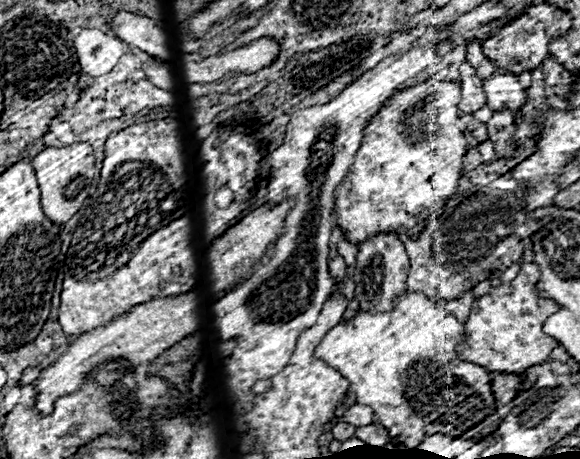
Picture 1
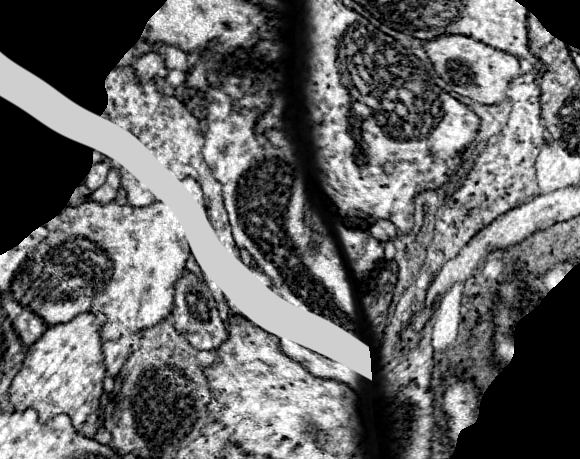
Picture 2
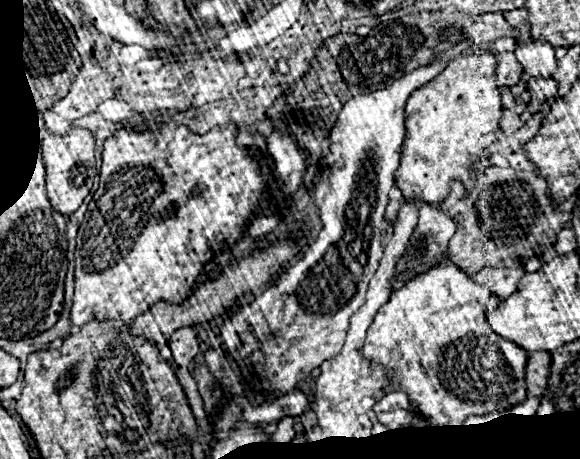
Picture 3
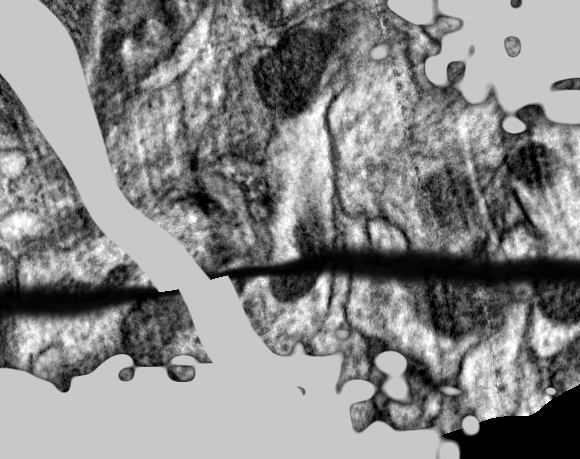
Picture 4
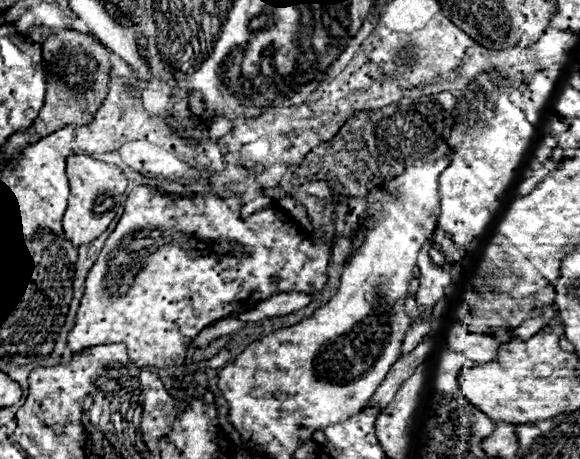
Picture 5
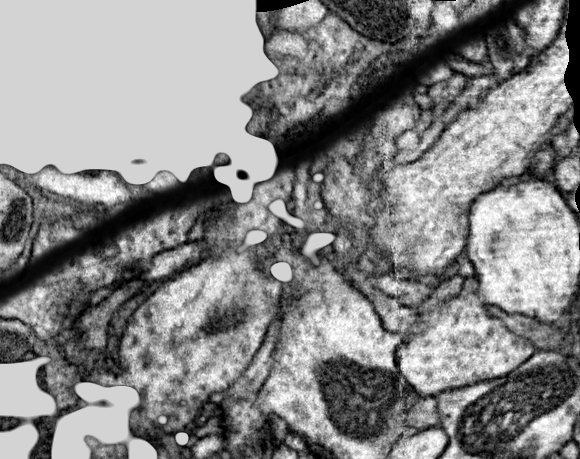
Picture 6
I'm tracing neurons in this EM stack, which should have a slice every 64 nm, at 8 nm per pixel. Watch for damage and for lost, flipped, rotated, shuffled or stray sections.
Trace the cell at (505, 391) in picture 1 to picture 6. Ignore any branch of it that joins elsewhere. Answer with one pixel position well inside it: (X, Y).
(423, 414)

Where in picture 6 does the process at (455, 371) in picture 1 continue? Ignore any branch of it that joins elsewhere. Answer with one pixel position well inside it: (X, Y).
(337, 384)

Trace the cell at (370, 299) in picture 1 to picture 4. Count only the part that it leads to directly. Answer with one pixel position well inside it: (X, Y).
(389, 244)

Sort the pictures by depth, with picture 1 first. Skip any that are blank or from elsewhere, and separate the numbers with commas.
1, 2, 3, 4, 5, 6

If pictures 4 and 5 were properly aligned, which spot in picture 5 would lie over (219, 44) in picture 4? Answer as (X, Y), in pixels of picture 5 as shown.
(344, 91)

